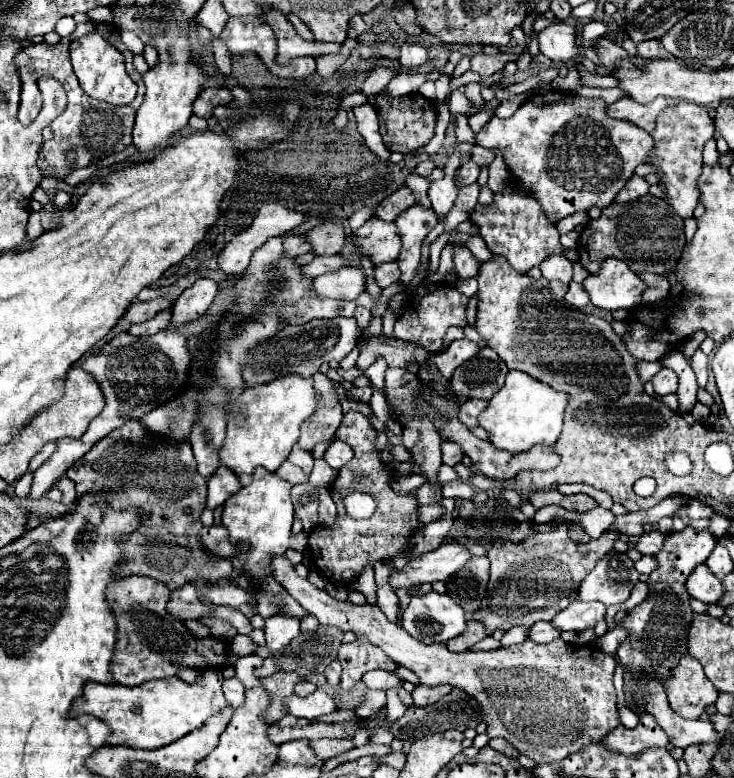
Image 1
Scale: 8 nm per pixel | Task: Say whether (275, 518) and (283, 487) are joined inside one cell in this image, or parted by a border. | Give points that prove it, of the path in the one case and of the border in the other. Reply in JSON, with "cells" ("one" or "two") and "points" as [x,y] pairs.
{"cells":"one","points":[[277,505]]}

